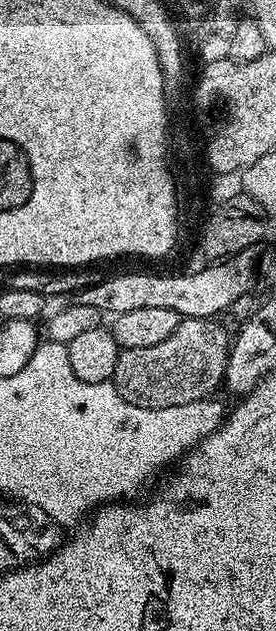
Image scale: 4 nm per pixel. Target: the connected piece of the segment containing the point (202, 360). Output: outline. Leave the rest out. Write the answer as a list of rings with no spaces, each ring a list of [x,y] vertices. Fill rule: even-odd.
[[[188,317],[179,320],[176,331],[168,335],[160,343],[152,347],[132,347],[122,349],[116,361],[112,383],[116,391],[128,403],[136,403],[140,407],[159,409],[160,407],[180,407],[184,403],[205,401],[211,396],[214,388],[223,384],[226,375],[226,361],[230,358],[231,338],[226,338],[224,330],[218,326],[217,320],[208,317]]]

